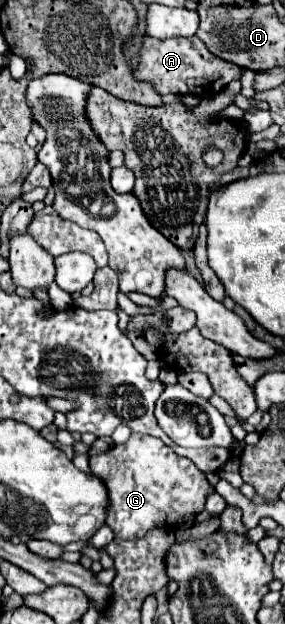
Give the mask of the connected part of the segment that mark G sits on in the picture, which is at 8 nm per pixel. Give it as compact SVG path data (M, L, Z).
M132 434L128 442L118 444L118 446L114 446L112 450L108 450L104 454L90 456L90 470L92 470L92 474L100 476L104 480L106 488L108 488L110 508L108 508L106 524L114 530L114 536L122 538L122 540L138 540L148 530L152 530L156 526L176 526L178 518L182 518L186 514L202 512L206 496L214 490L208 484L204 472L200 472L194 466L194 462L174 454L158 438L146 436L146 434Z

